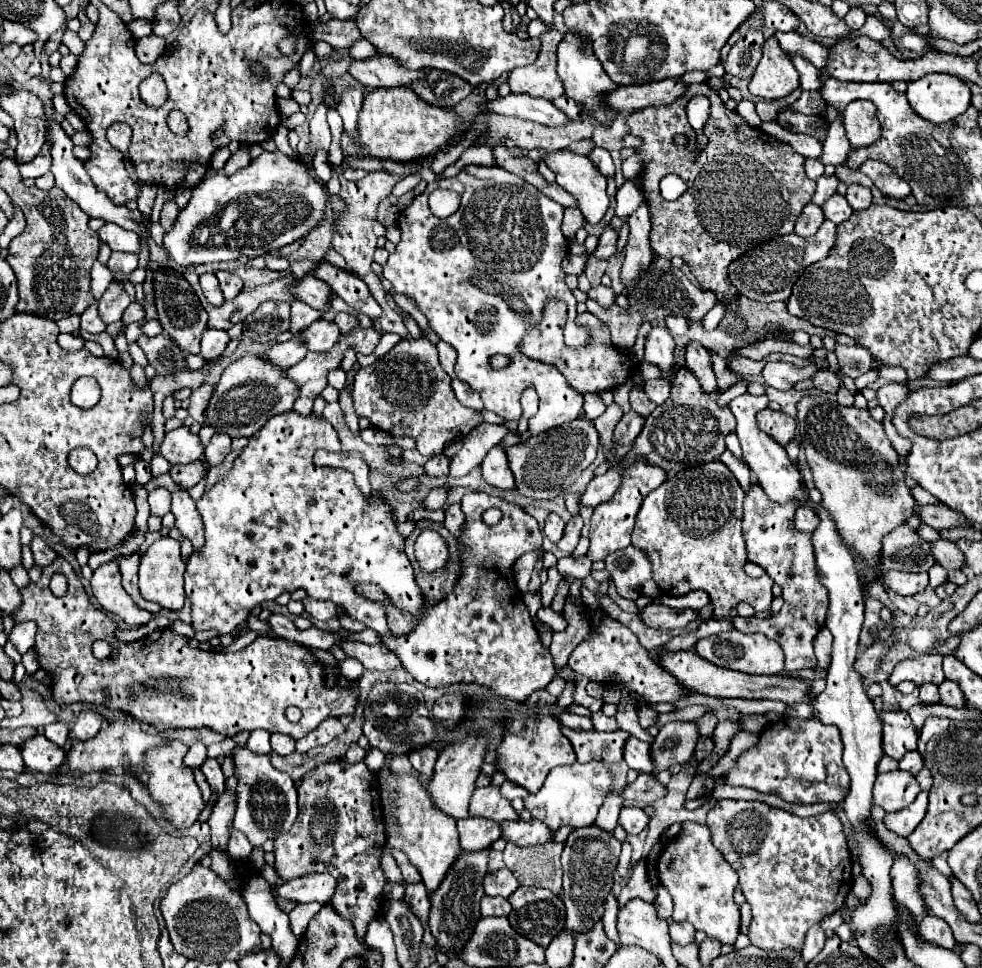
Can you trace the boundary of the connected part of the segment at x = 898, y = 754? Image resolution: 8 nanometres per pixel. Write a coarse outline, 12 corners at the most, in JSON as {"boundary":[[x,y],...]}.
{"boundary":[[883,712],[883,752],[901,760],[917,748],[917,732],[907,712]]}

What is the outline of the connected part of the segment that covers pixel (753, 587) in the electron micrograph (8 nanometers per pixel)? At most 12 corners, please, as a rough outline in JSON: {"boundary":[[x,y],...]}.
{"boundary":[[725,464],[667,478],[633,546],[665,594],[705,590],[715,616],[765,612],[749,578],[743,490]]}

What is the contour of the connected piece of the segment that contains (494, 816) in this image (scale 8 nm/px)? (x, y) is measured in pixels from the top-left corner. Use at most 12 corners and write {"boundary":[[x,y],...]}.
{"boundary":[[489,784],[477,788],[469,816],[519,820],[511,802]]}

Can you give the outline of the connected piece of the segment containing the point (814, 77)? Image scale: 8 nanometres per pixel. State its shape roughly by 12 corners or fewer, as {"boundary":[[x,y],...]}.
{"boundary":[[791,56],[801,90],[821,88],[821,70],[801,56]]}

